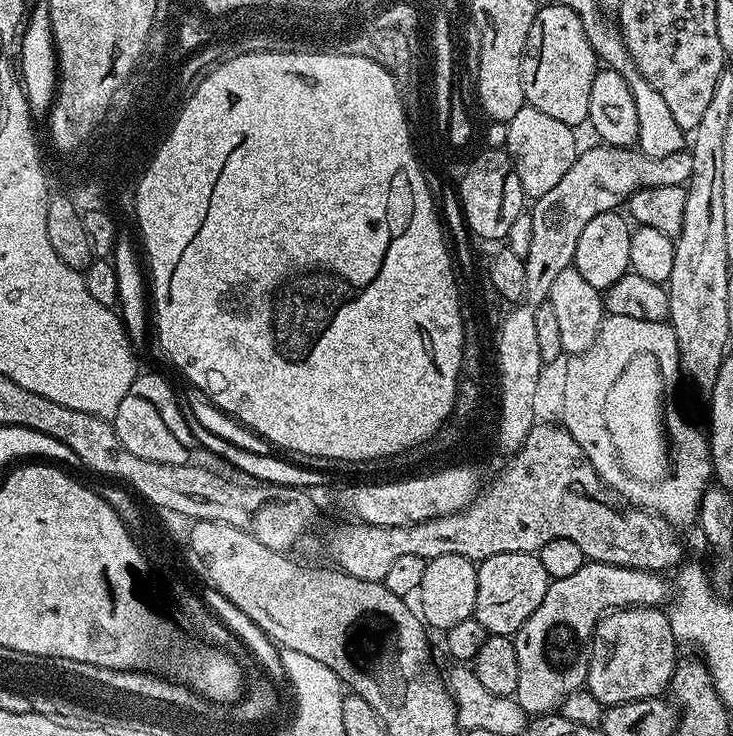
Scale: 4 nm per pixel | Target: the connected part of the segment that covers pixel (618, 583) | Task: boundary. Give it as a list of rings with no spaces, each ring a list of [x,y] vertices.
[[[586,562],[575,574],[552,580],[546,590],[546,598],[542,598],[542,606],[526,618],[514,637],[518,650],[518,690],[514,698],[524,713],[533,717],[555,713],[569,696],[581,691],[588,683],[589,649],[586,645],[596,630],[597,620],[618,608],[655,608],[663,605],[663,600],[667,601],[670,596],[670,584],[664,578],[659,572]]]

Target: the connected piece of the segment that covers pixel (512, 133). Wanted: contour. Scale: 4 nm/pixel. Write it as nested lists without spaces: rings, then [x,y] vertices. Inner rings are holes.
[[[525,106],[507,120],[509,138],[506,151],[512,157],[512,164],[518,174],[518,182],[522,182],[525,197],[535,198],[547,194],[560,179],[566,175],[566,170],[574,166],[578,155],[576,136],[573,125],[558,122],[542,114],[542,110]]]

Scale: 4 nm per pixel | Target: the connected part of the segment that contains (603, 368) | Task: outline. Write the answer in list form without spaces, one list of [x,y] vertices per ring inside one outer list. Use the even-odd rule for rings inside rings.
[[[605,315],[602,326],[596,335],[596,342],[589,346],[585,352],[573,355],[564,372],[564,397],[560,400],[560,412],[564,415],[562,427],[582,446],[582,450],[590,458],[594,470],[601,476],[604,483],[620,497],[621,501],[635,504],[638,508],[647,508],[650,512],[656,512],[670,523],[683,526],[683,524],[695,525],[699,514],[700,500],[703,498],[704,489],[713,479],[712,457],[708,451],[708,442],[703,431],[696,428],[688,428],[684,416],[672,403],[676,400],[676,387],[682,381],[682,369],[680,366],[680,351],[678,342],[671,324],[659,320],[658,322],[646,322],[638,318],[622,318],[621,316]]]

